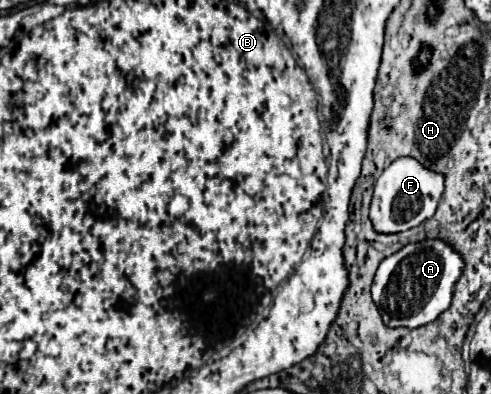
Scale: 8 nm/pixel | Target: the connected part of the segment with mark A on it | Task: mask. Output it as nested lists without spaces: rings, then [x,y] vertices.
[[[426,238],[422,242],[406,244],[396,254],[384,258],[372,284],[372,300],[378,306],[384,324],[390,328],[418,328],[434,322],[450,308],[464,266],[460,252],[442,238]]]

